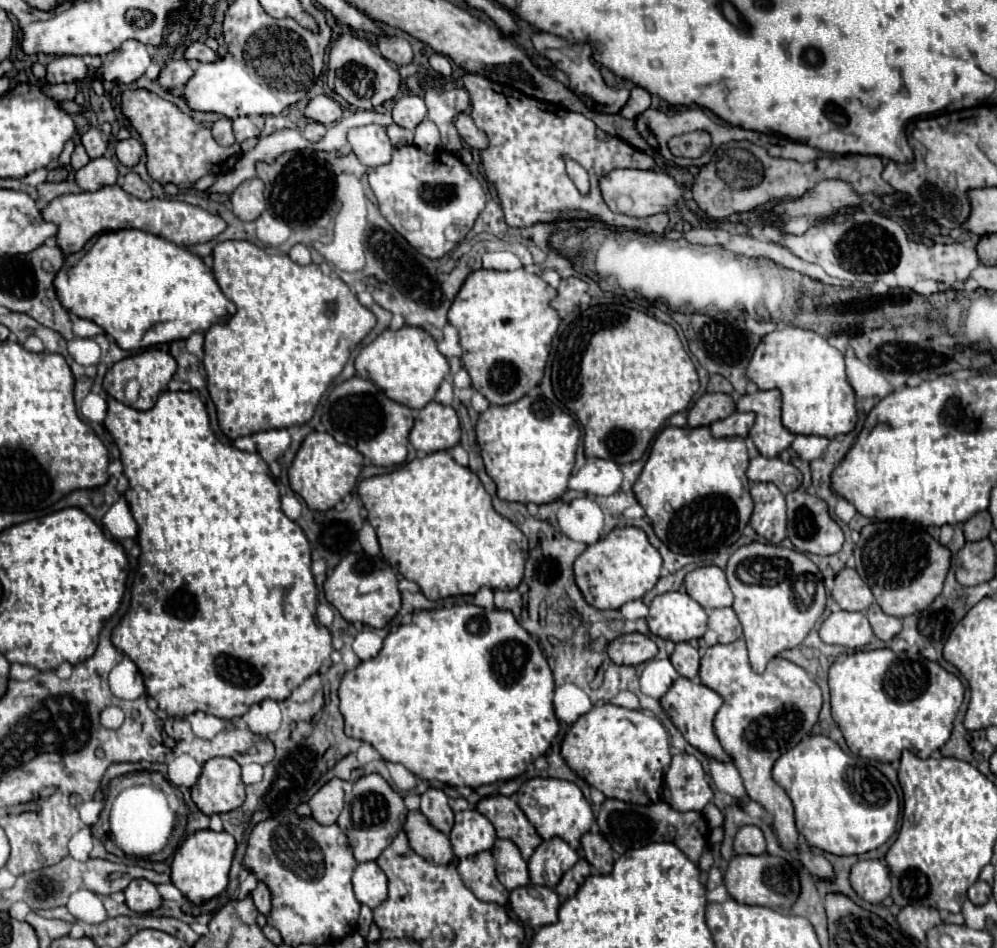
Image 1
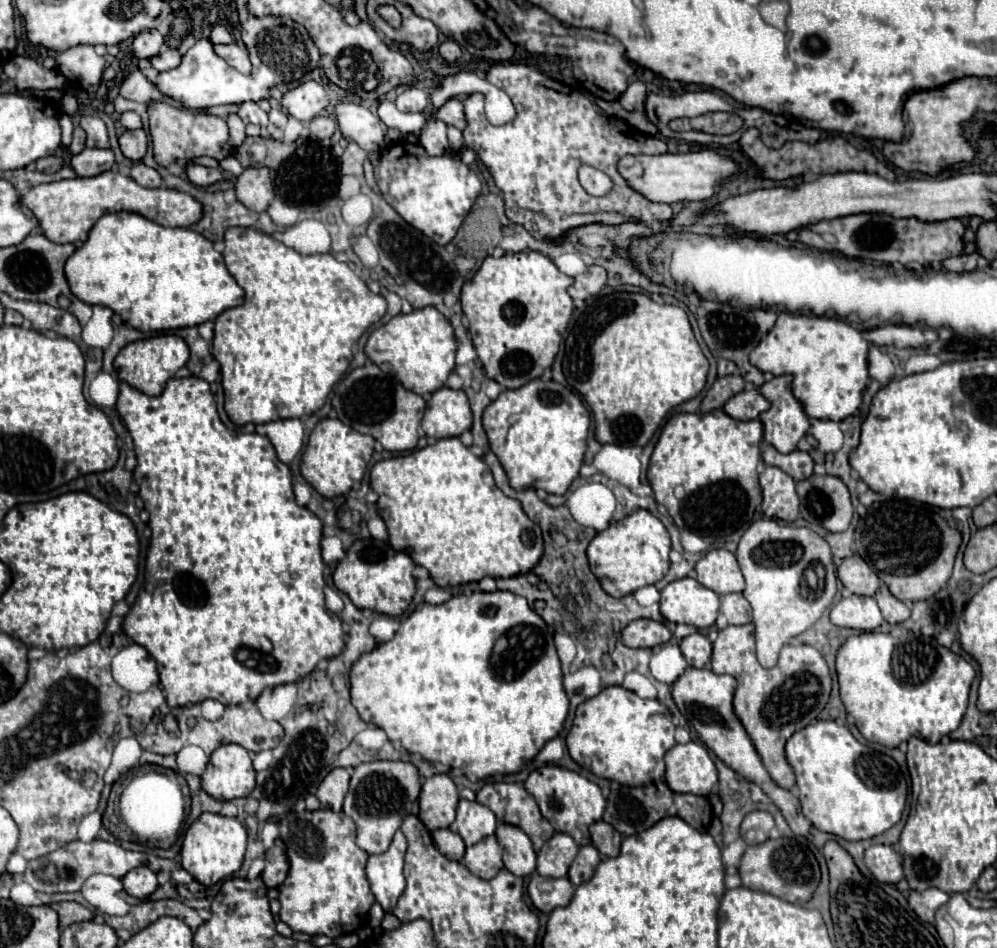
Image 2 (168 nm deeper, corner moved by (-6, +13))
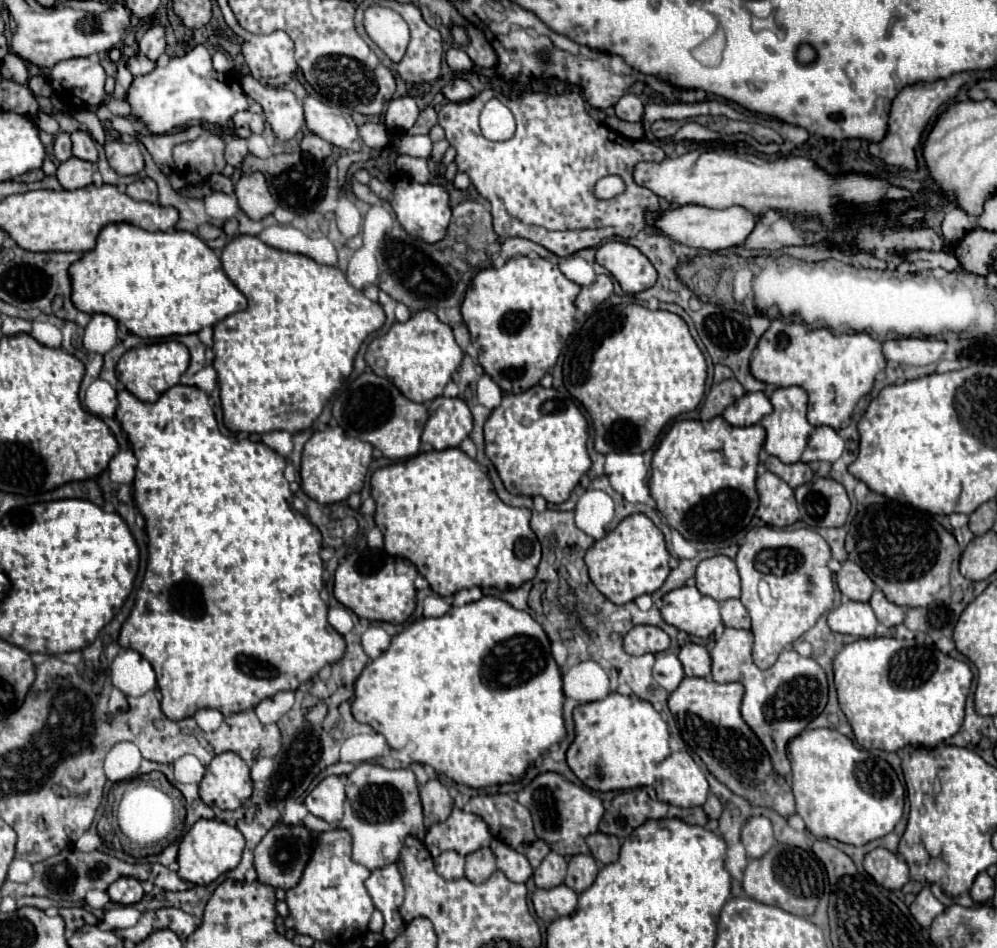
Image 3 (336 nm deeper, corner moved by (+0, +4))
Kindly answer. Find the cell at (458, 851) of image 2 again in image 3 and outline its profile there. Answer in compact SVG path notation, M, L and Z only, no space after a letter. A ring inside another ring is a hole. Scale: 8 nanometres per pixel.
M446 851L440 853L436 859L436 871L444 877L444 879L460 879L464 875L464 857L454 853L454 851Z

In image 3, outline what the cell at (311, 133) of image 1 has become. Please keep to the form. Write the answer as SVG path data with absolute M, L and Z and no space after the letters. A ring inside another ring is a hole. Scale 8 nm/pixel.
M306 133L300 147L302 147L302 151L312 153L316 159L326 159L332 155L332 145L314 133Z

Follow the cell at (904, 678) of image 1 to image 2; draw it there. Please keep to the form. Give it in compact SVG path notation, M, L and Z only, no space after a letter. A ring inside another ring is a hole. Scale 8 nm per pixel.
M862 632L850 636L836 654L836 672L842 702L848 714L856 718L856 726L862 736L868 742L876 742L888 748L896 748L910 736L918 736L926 742L936 744L942 736L954 732L960 726L962 716L966 714L970 684L976 676L974 666L968 660L938 644L934 638L910 634L910 640L902 640L882 632Z

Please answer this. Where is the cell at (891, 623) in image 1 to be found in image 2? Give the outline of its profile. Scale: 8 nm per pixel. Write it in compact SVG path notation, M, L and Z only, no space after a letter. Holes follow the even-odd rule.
M882 584L882 586L878 588L878 592L874 594L874 600L878 602L884 620L890 622L890 624L900 624L900 622L904 622L904 620L910 616L908 604L900 602L898 598L894 598L884 584Z

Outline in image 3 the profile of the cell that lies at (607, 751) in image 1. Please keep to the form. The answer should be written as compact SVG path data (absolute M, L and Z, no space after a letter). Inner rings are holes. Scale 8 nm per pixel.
M610 693L602 701L574 709L574 741L566 751L568 767L594 791L624 791L650 787L656 781L656 767L670 755L668 727L660 713L638 697Z

